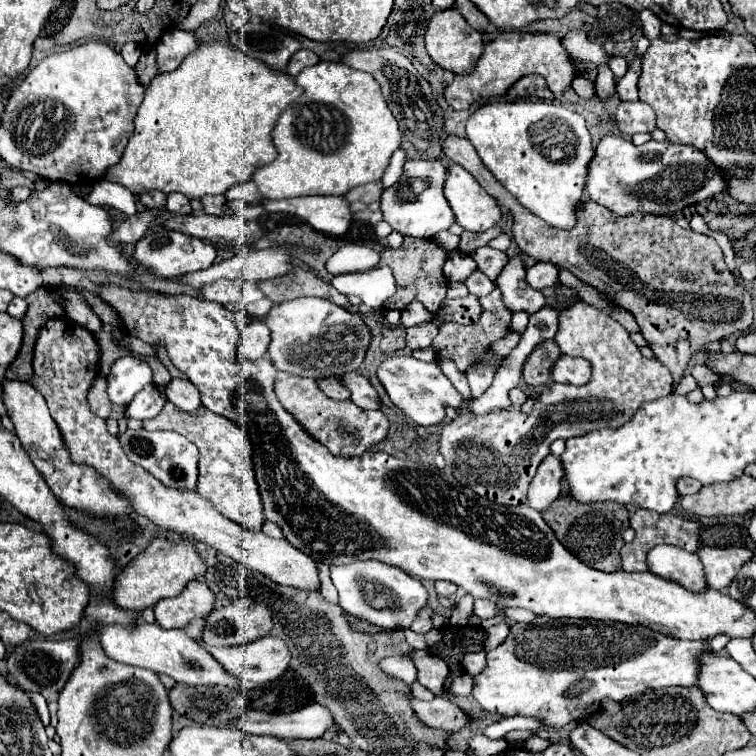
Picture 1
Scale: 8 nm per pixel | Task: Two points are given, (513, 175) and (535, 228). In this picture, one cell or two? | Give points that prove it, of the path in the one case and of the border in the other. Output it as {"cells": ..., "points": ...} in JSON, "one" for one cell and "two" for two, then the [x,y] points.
{"cells":"two","points":[[471,141],[482,163],[492,172],[496,181],[512,193],[528,211],[543,219],[553,228],[572,230],[577,225],[577,212],[584,202]]}

